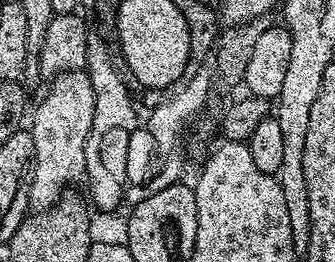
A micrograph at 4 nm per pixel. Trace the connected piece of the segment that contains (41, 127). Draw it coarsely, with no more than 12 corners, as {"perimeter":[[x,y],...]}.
{"perimeter":[[56,74],[29,129],[29,207],[55,205],[87,173],[95,97]]}

